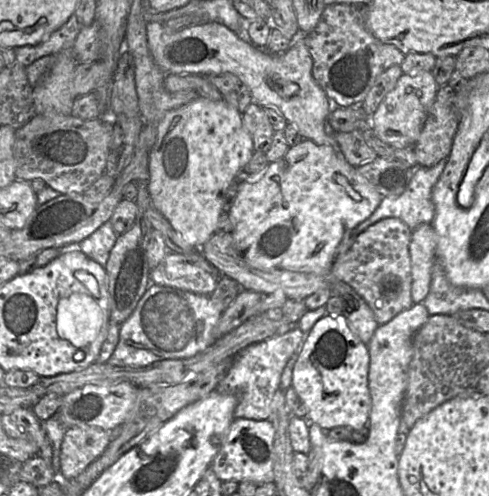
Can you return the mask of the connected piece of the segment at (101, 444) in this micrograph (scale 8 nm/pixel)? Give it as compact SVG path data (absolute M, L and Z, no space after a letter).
M91 426L66 430L61 446L61 472L66 479L81 474L110 444L110 431Z

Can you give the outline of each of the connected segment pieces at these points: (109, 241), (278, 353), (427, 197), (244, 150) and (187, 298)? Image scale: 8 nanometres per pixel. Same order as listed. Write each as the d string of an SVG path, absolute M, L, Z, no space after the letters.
M109 220L81 241L79 249L105 268L118 236Z
M325 306L316 310L307 310L294 329L285 334L254 343L233 359L217 389L237 395L238 403L234 411L235 419L246 418L260 421L269 418L271 402L275 392L280 388L281 375L288 360L300 346L302 347L306 334L314 324L326 314Z
M442 159L431 167L415 167L405 191L398 196L383 196L376 210L355 227L357 235L389 217L399 218L411 231L421 224L431 224L435 216L432 191L446 163L447 159Z
M199 96L194 101L182 107L168 111L158 123L157 138L154 146L151 149L148 163L148 188L153 207L160 212L171 224L176 234L176 243L182 248L182 253L189 253L193 250L199 250L199 248L201 248L205 242L216 233L219 217L223 212L223 203L226 192L235 180L236 175L241 168L243 168L251 159L253 153L253 142L243 125L242 114L237 109L229 105L225 100L211 101Z
M151 283L132 314L121 324L119 342L107 363L114 366L149 366L161 360L193 357L216 341L215 328L222 313L209 295Z

